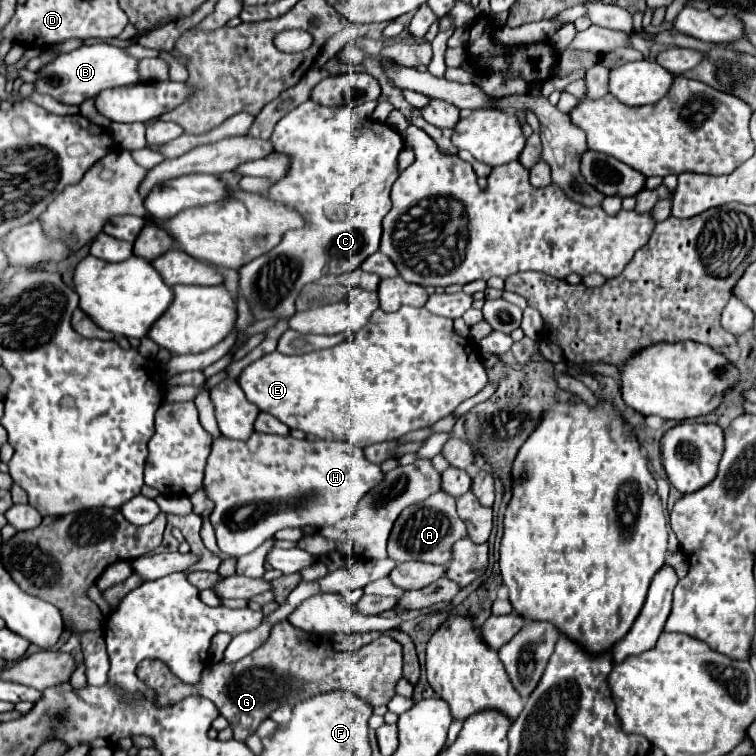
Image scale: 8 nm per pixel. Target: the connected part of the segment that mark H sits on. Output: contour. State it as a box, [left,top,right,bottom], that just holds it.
[204,432,382,558]

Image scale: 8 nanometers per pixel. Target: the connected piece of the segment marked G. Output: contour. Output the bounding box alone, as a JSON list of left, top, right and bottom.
[138,620,402,742]

